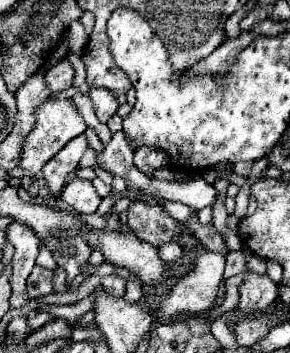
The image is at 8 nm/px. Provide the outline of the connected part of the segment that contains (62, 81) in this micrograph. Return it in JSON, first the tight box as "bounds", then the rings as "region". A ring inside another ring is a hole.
{"bounds":[45,59,75,93],"region":[[[67,59],[59,61],[51,69],[47,69],[47,73],[45,73],[45,81],[53,93],[73,87],[73,79],[75,79],[75,69]]]}

